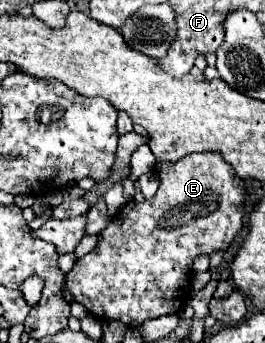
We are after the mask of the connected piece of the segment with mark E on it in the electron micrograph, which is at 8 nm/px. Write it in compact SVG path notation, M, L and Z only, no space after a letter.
M192 153L174 163L158 161L156 173L160 179L156 195L144 201L130 199L100 233L98 245L66 273L66 289L74 301L98 319L114 319L128 327L138 327L148 317L176 313L188 301L192 259L198 253L212 255L218 249L228 249L230 241L242 229L244 183L218 153Z

